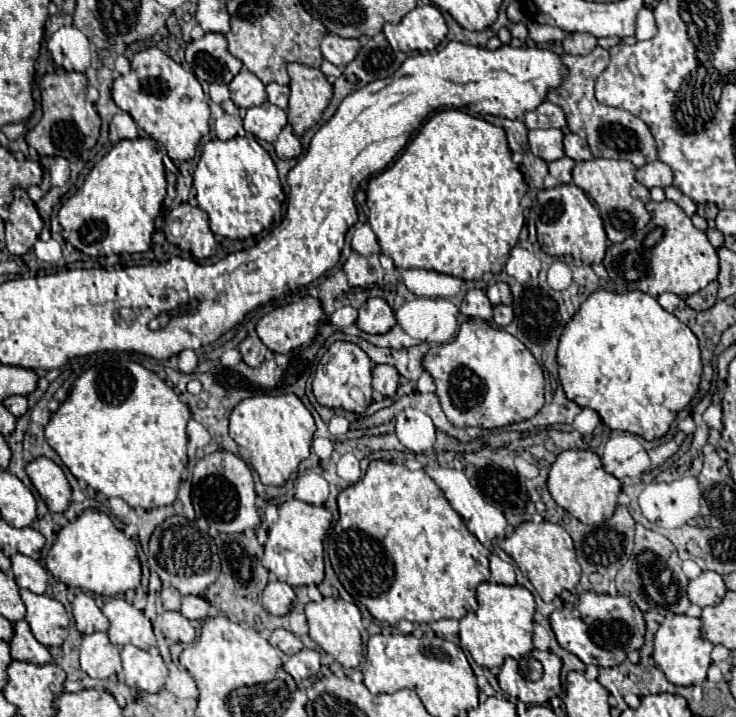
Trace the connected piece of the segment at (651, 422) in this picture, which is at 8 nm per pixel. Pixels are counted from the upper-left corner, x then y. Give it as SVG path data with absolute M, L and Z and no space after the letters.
M596 291L582 305L572 321L564 327L558 345L558 373L568 399L580 407L598 411L602 421L616 431L628 431L652 441L666 435L676 415L690 403L700 385L702 359L698 339L686 323L668 313L660 303L642 293L628 291L624 295L612 291Z

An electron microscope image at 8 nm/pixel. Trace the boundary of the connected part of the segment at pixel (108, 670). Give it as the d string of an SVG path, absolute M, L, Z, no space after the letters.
M106 633L86 635L80 645L80 667L96 679L112 677L120 667L120 651L110 643Z

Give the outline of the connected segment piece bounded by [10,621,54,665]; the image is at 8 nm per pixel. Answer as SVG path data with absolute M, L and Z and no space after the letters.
M26 621L14 623L14 637L10 641L10 649L12 649L12 659L18 659L18 661L38 663L38 665L54 661L50 651L34 639L30 625Z

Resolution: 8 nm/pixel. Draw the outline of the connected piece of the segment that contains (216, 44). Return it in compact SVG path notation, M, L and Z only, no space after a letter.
M206 33L186 47L186 61L194 75L206 83L230 83L242 69L242 61L228 53L222 33Z

